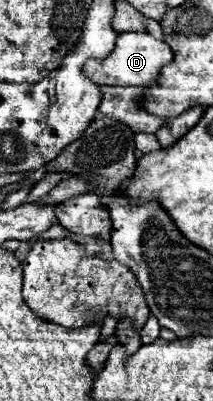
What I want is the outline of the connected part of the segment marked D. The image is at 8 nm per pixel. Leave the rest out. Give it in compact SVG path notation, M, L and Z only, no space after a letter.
M126 31L116 37L114 49L106 59L90 59L82 67L82 71L94 81L96 85L140 85L146 87L150 83L156 83L160 67L172 61L172 49L164 41L154 39L148 33L136 33Z

